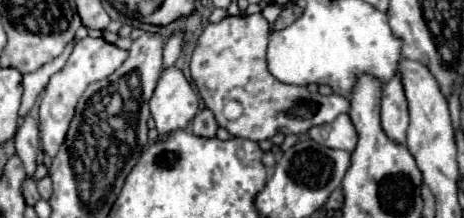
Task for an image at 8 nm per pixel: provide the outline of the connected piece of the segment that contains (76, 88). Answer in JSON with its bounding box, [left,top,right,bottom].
[39,38,127,158]

